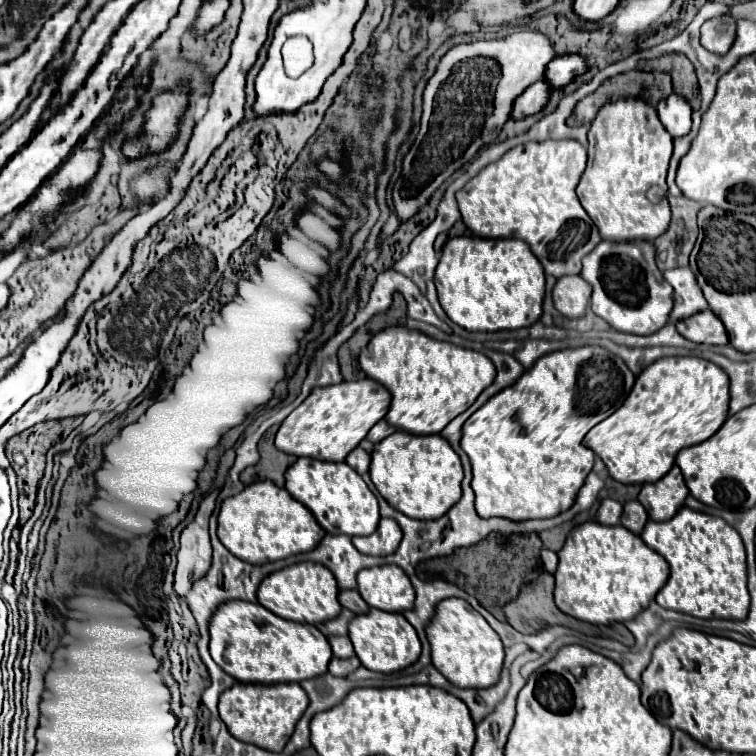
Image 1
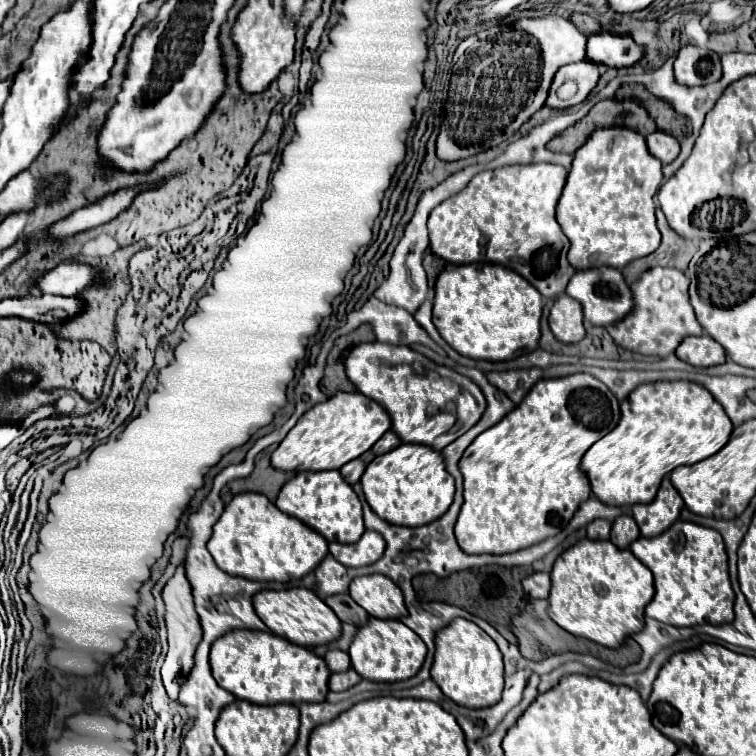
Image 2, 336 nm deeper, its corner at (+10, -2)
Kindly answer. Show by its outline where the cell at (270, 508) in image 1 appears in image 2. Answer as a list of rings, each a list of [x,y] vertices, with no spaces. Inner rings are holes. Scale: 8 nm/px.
[[[236,494],[214,524],[208,550],[224,572],[260,582],[290,582],[306,576],[328,554],[328,542],[300,520],[280,512],[264,494]]]

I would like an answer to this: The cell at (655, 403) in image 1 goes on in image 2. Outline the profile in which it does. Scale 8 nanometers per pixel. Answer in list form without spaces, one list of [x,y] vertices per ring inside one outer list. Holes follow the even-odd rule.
[[[654,382],[654,384],[642,384],[634,392],[630,392],[628,400],[620,404],[622,416],[618,426],[600,438],[582,458],[582,470],[588,474],[592,494],[608,504],[608,506],[632,506],[640,502],[650,502],[660,486],[660,480],[670,474],[674,468],[684,464],[700,462],[718,450],[722,450],[730,434],[734,430],[728,416],[724,416],[724,410],[720,404],[706,392],[704,386],[694,382]]]

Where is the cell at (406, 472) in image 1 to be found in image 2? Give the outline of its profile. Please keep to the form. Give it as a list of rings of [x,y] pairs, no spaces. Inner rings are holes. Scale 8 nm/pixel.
[[[400,444],[392,452],[376,456],[362,480],[362,490],[370,508],[390,524],[424,526],[440,518],[454,500],[454,478],[446,472],[442,454],[422,444]]]

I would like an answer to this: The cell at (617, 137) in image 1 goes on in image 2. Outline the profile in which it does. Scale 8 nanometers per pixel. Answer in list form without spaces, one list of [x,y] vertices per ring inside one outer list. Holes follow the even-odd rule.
[[[600,128],[592,132],[586,144],[574,154],[572,170],[568,172],[564,192],[556,208],[556,220],[570,240],[568,262],[572,262],[572,268],[586,270],[612,266],[622,270],[628,262],[652,254],[660,246],[660,232],[654,216],[654,194],[660,188],[660,182],[662,164],[648,152],[644,136],[628,128]]]

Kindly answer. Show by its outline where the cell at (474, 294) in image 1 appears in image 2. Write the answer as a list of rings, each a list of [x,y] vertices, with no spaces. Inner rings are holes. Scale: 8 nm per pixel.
[[[468,264],[454,266],[452,270],[444,270],[436,280],[436,298],[434,298],[434,324],[440,336],[462,356],[472,360],[490,360],[502,362],[512,360],[512,356],[520,356],[520,352],[532,352],[538,348],[540,340],[540,318],[542,318],[544,300],[528,280],[520,274],[502,268],[500,264]]]

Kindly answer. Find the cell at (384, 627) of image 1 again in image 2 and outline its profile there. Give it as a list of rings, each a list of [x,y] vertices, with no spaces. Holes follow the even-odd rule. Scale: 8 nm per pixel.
[[[368,618],[368,622],[358,628],[352,644],[350,644],[350,658],[352,668],[360,672],[364,680],[372,682],[400,682],[416,676],[422,668],[424,658],[428,654],[426,644],[404,626],[400,620],[382,620],[382,618]]]

